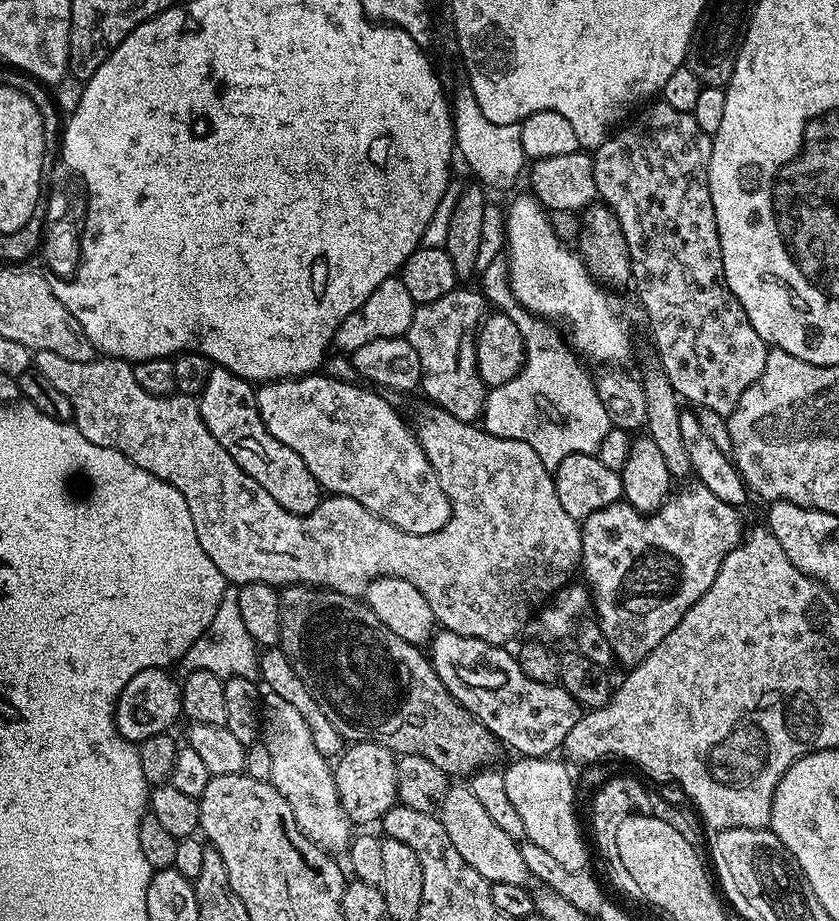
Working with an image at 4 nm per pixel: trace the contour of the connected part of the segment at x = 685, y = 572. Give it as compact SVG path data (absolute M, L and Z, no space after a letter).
M699 482L688 483L692 484L677 487L654 513L645 514L634 510L634 506L627 502L617 502L602 510L594 510L594 514L580 524L580 564L589 580L590 604L594 612L596 608L595 619L610 642L613 657L627 666L642 663L646 654L650 654L650 650L654 650L654 646L682 622L686 610L710 590L710 582L714 582L726 554L737 548L745 535L746 527L736 513L739 512L737 505L714 498L714 494Z

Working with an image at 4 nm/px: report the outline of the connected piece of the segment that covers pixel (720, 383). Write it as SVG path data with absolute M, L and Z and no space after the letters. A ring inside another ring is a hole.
M663 102L656 103L648 106L653 108L645 107L645 112L641 111L635 117L636 124L629 123L613 131L595 149L592 165L596 194L611 208L622 226L622 234L626 234L632 280L640 291L640 300L652 327L655 359L666 378L670 378L670 386L674 386L681 401L688 403L689 400L692 403L689 405L714 410L714 414L726 418L734 406L738 406L738 398L742 398L758 374L762 374L769 345L765 344L758 330L750 326L746 310L742 310L724 283L722 246L708 185L712 137L705 134L690 112L674 110L674 106Z

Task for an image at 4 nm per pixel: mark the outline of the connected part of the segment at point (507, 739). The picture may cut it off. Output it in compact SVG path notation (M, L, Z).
M440 630L432 637L430 641L431 648L430 659L438 678L442 678L442 686L446 686L448 693L474 719L482 722L482 726L486 726L486 730L493 732L501 745L508 747L509 744L516 751L516 754L521 757L551 757L555 753L552 751L555 748L557 751L563 745L566 734L570 734L573 726L580 721L582 715L580 703L565 688L561 688L559 684L543 684L526 678L526 674L522 674L519 659L513 653L511 656L507 652L509 650L507 647L482 642L478 638L470 638L457 632Z

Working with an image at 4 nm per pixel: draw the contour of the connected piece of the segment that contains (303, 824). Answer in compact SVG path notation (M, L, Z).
M265 691L262 696L260 727L264 744L270 749L270 783L276 787L278 794L282 794L282 798L286 798L290 810L294 810L298 826L329 854L347 849L354 828L342 810L334 768L329 757L318 754L314 738L310 738L310 726L306 726L302 714L298 714L298 710L290 706L286 698L278 698L278 694Z

